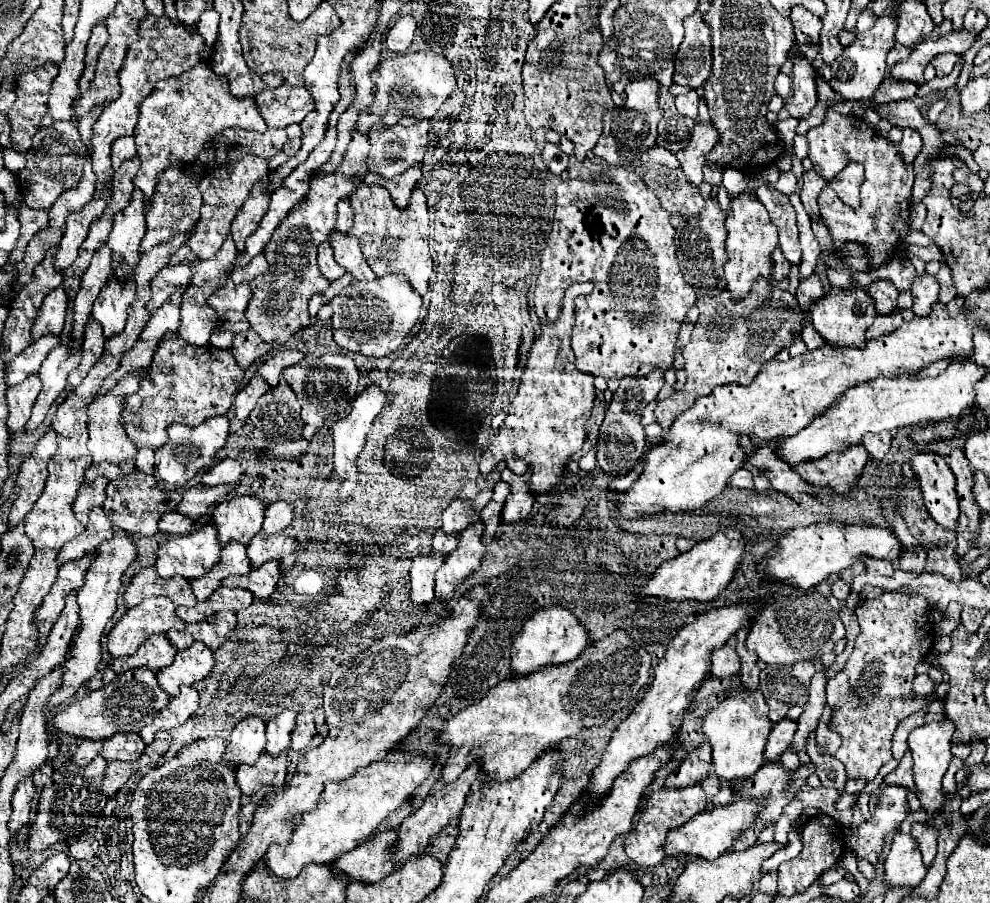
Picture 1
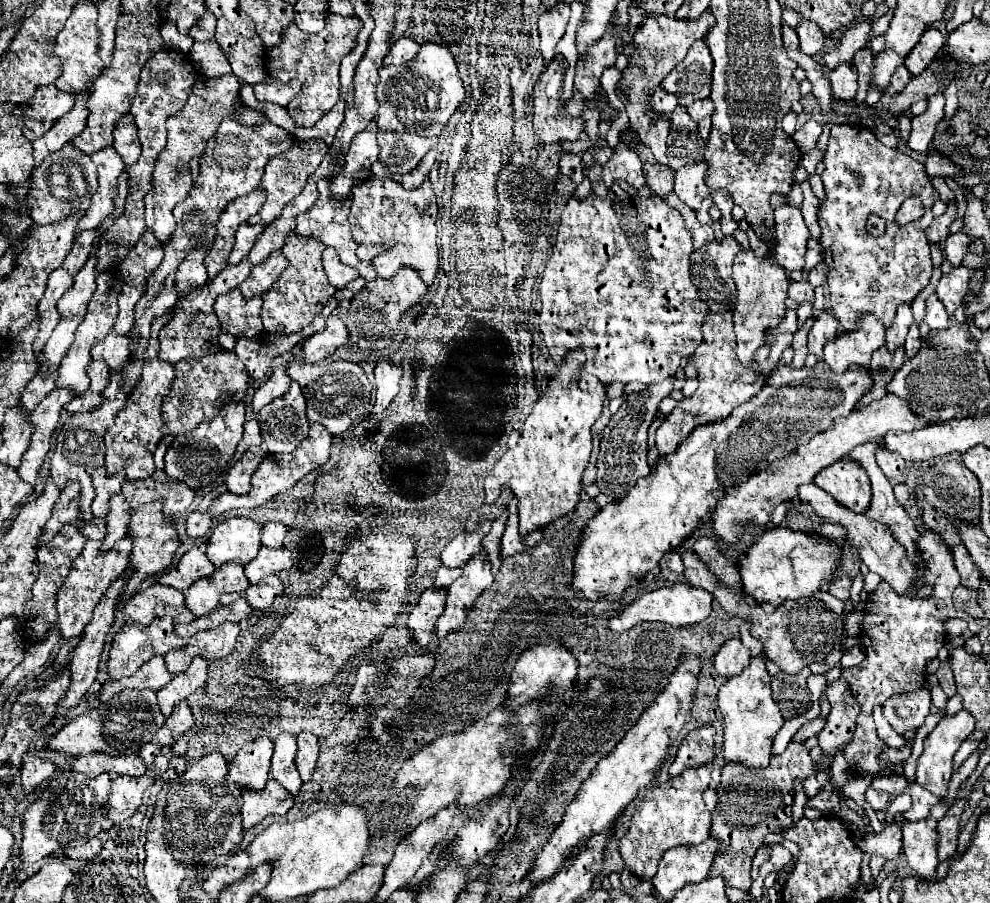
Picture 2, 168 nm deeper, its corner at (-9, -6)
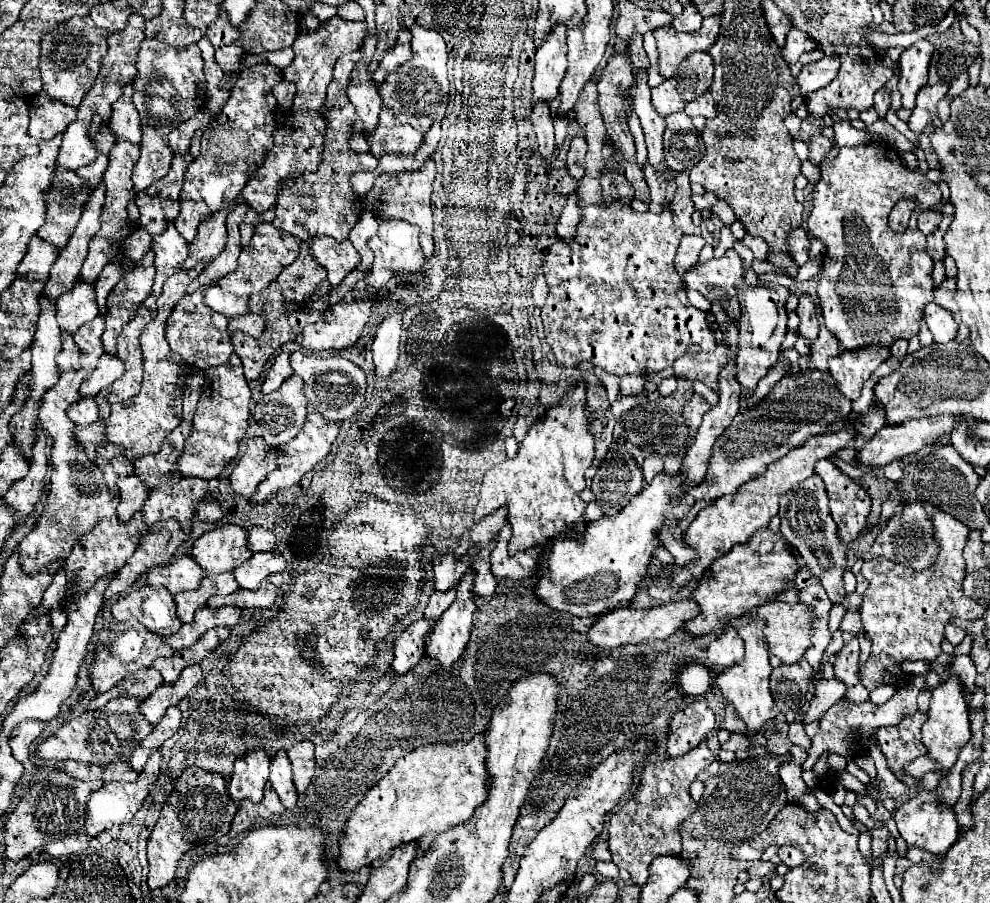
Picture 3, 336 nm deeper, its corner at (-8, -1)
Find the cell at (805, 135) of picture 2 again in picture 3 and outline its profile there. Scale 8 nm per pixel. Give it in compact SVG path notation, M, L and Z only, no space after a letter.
M816 133L816 135L812 135L808 147L810 147L810 155L808 155L808 159L810 159L812 163L820 165L820 163L824 161L824 155L832 149L832 141L826 139L822 133Z

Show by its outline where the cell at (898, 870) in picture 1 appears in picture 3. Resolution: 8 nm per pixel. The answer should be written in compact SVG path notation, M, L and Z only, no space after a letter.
M936 791L920 793L920 795L908 799L906 803L902 803L894 815L894 821L896 821L900 837L910 847L924 849L934 855L944 855L958 839L958 827L956 827L954 815L952 815L952 807L940 807L936 801Z

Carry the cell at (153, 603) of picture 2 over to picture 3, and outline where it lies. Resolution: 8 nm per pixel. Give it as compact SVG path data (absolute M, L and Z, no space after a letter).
M142 587L130 595L118 599L110 607L114 619L130 621L136 619L158 635L170 635L180 627L174 597L164 587Z

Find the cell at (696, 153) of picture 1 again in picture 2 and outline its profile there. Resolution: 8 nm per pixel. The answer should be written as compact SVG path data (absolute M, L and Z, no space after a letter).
M705 162L683 166L675 172L675 194L683 204L687 204L695 212L701 208L703 196L711 194L711 190L705 184L705 174L707 174Z

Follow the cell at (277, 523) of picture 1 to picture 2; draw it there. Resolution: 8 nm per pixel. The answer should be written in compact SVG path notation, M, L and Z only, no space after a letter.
M267 522L261 528L261 546L267 548L281 548L283 546L283 538L287 532L287 526L283 526L281 522Z

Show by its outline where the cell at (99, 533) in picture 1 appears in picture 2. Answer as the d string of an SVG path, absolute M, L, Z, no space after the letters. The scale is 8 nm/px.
M113 494L111 496L111 508L107 512L107 536L103 540L101 550L109 550L113 548L113 544L121 538L125 538L127 530L129 530L129 516L131 516L131 508L129 504L125 504L125 496L121 494Z

